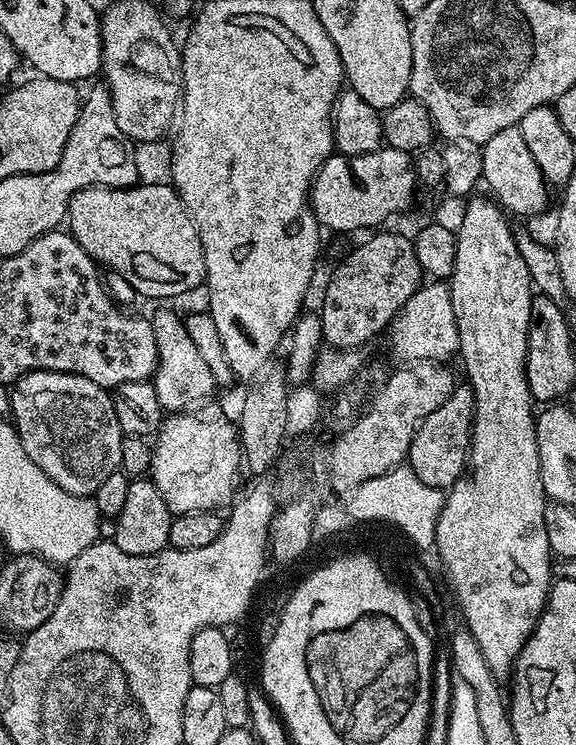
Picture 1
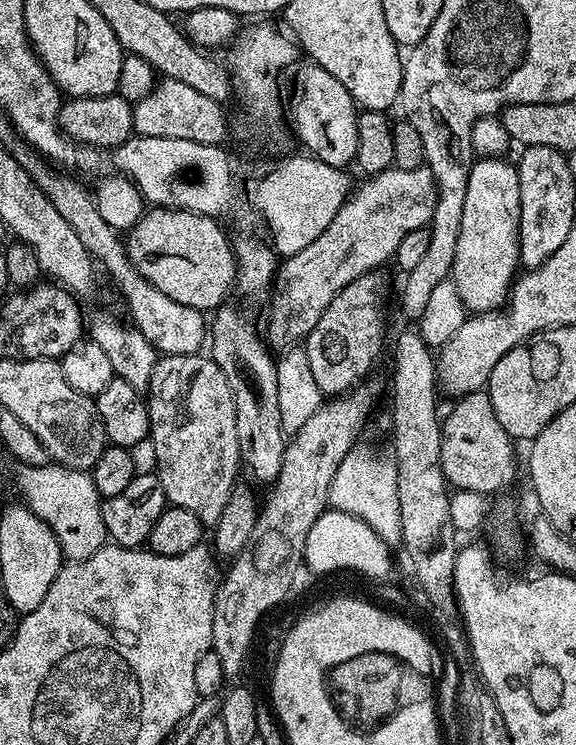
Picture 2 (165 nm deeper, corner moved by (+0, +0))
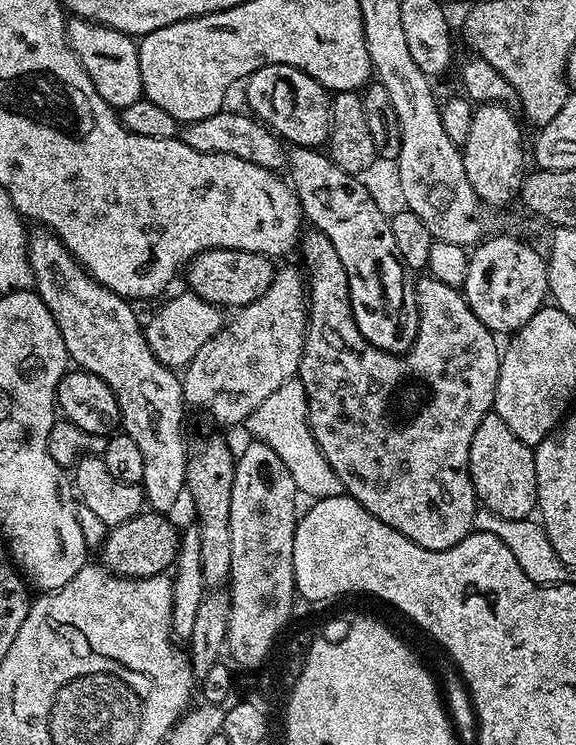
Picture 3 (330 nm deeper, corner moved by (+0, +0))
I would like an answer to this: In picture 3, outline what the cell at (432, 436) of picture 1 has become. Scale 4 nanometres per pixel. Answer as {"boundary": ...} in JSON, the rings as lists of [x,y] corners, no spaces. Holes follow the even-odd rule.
{"boundary":[[[495,414],[482,418],[478,430],[474,430],[470,467],[476,499],[487,511],[511,520],[527,520],[537,511],[536,453],[514,438],[510,426]]]}

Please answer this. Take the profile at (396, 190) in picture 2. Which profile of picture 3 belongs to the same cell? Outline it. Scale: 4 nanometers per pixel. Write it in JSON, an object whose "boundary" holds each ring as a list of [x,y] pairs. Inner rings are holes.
{"boundary":[[[276,268],[266,294],[235,313],[183,369],[185,405],[201,408],[220,424],[240,424],[262,406],[262,401],[282,382],[300,371],[308,328],[306,280],[301,269]]]}

